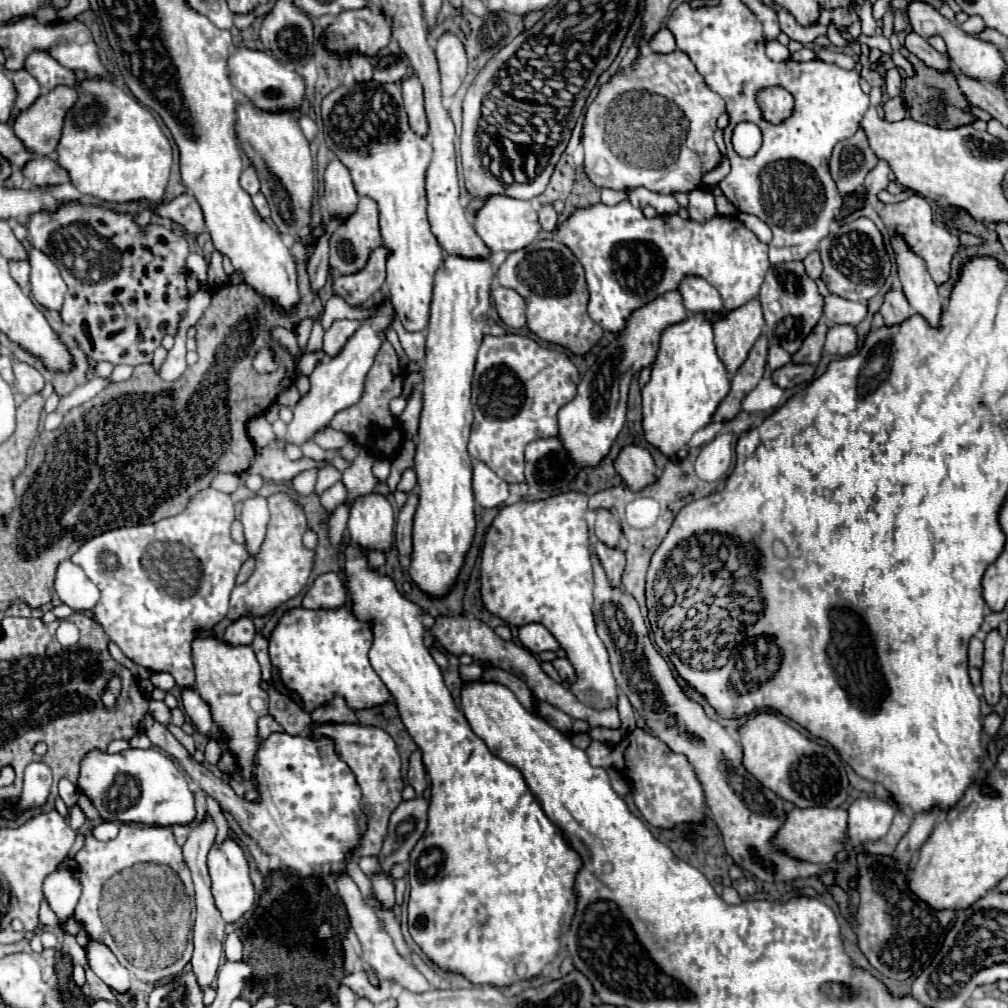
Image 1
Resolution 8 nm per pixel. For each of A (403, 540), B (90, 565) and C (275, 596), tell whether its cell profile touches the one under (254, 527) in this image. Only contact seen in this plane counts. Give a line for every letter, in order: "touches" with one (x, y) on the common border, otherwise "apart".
A: apart
B: touches (247, 550)
C: touches (266, 526)

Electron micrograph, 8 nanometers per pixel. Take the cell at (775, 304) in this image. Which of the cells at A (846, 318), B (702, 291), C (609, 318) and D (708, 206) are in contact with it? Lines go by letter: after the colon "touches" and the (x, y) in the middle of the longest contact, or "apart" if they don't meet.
A: touches (822, 308)
B: apart
C: touches (763, 281)
D: apart

